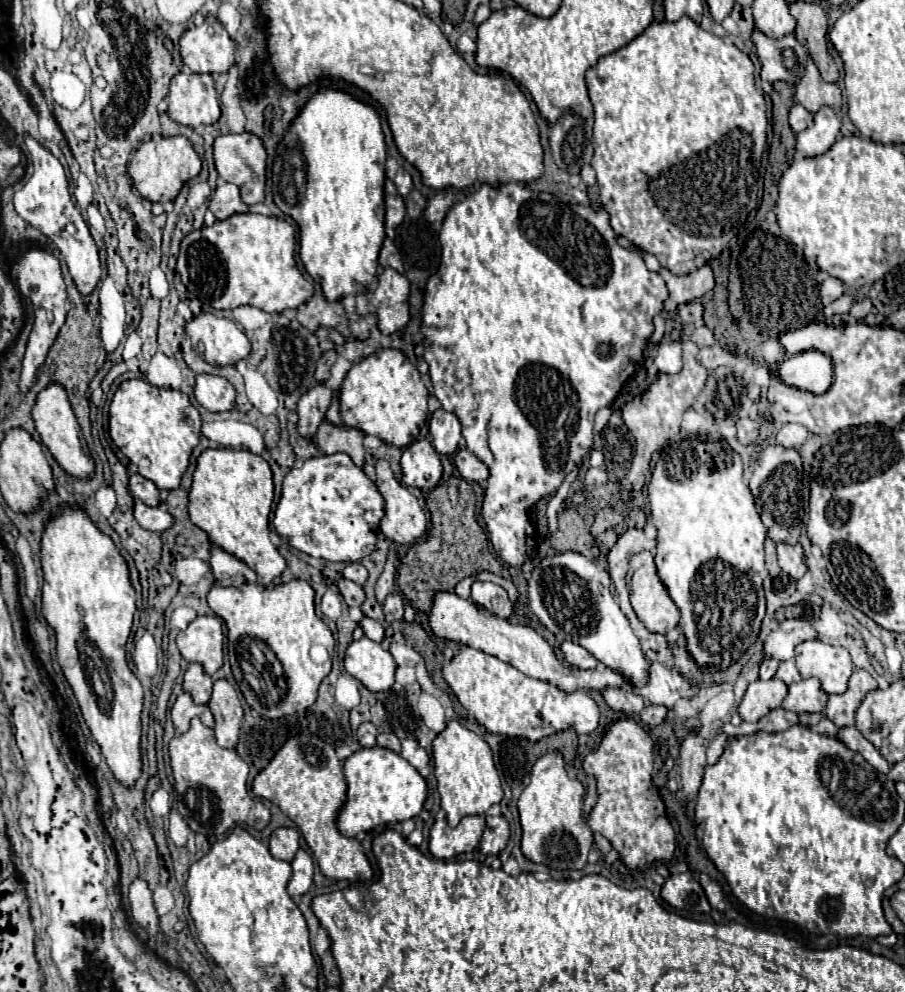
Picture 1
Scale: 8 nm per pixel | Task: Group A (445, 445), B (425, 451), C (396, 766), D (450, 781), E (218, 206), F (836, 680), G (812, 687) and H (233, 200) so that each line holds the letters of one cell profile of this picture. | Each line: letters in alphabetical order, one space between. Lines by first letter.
A
B
C
D
E H
F
G

